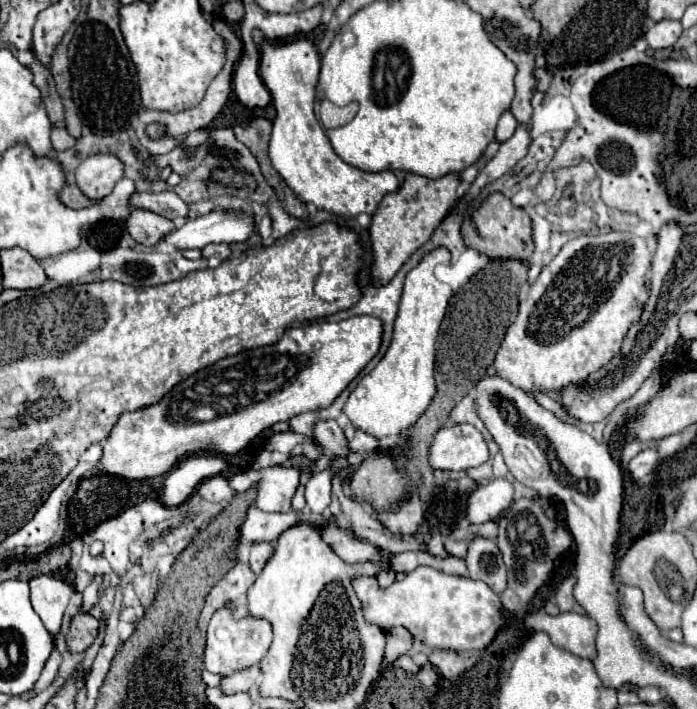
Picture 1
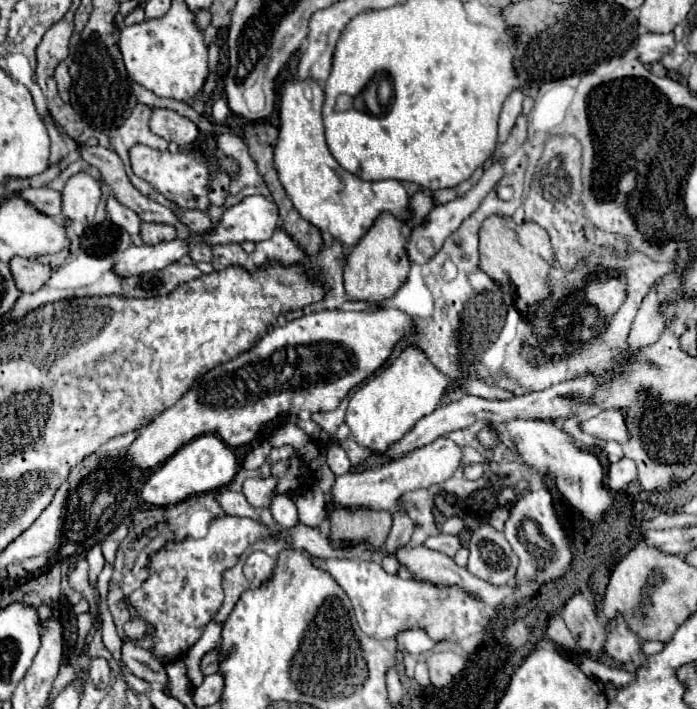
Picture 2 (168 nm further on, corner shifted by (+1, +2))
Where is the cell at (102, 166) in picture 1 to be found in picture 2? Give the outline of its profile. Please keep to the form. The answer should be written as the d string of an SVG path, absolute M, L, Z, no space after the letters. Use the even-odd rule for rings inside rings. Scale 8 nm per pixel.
M77 172L63 188L63 216L67 220L91 224L101 200L101 184L89 172Z

